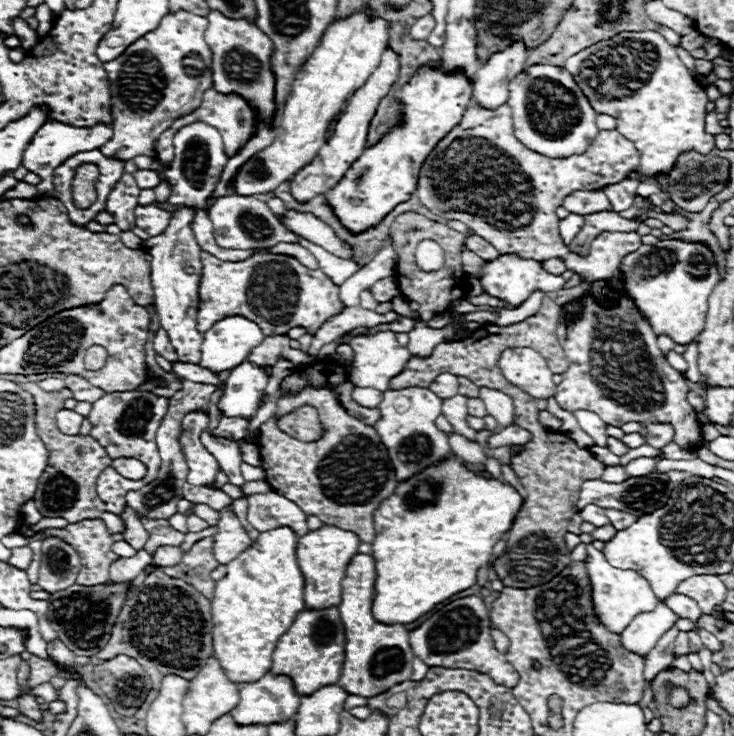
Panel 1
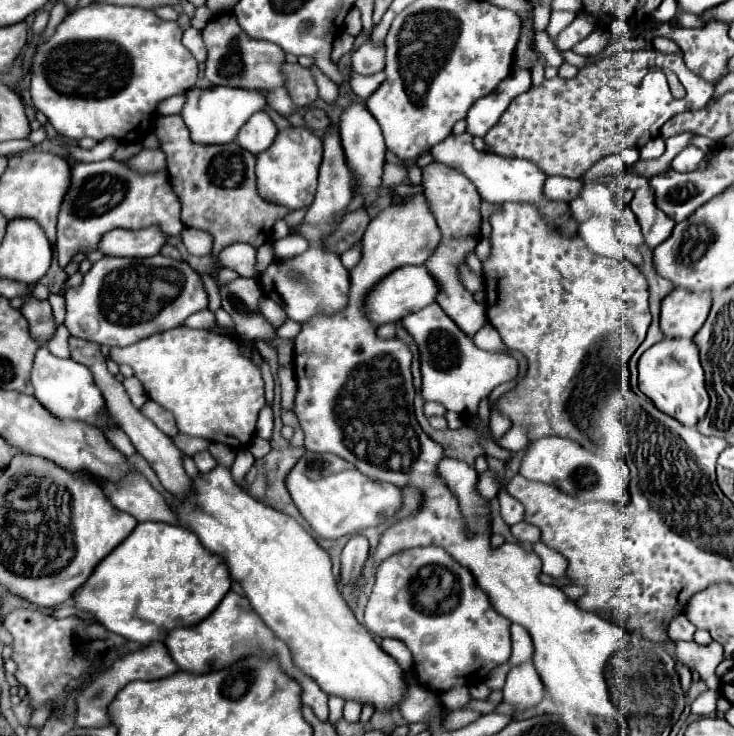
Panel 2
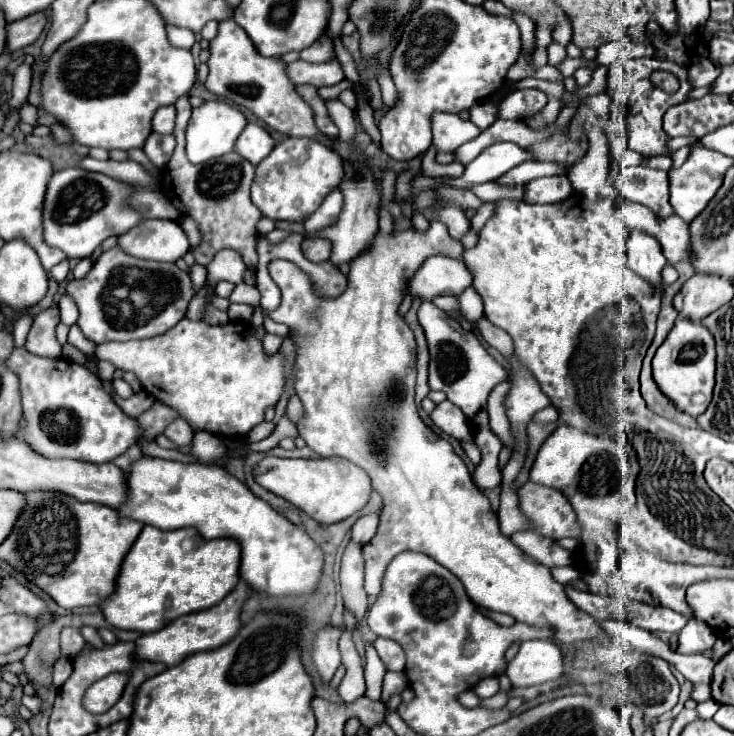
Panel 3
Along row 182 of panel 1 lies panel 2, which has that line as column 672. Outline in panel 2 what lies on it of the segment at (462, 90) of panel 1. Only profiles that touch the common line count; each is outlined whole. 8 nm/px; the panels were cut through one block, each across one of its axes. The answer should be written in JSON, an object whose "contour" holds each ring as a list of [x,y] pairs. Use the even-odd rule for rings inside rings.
{"contour":[[[664,338],[648,348],[638,362],[638,386],[640,390],[672,418],[684,426],[696,426],[708,410],[710,398],[704,384],[704,370],[700,364],[700,352],[692,338]]]}

